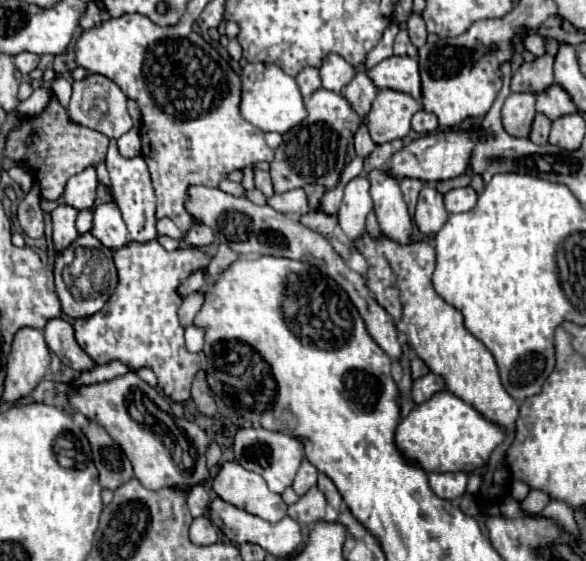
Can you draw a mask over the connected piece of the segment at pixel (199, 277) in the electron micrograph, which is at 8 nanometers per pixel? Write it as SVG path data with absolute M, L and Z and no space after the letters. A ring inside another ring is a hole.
M202 269L191 274L184 282L181 287L179 287L179 295L181 297L185 297L185 295L189 295L194 292L200 292L203 289L203 283L205 279L208 278Z

